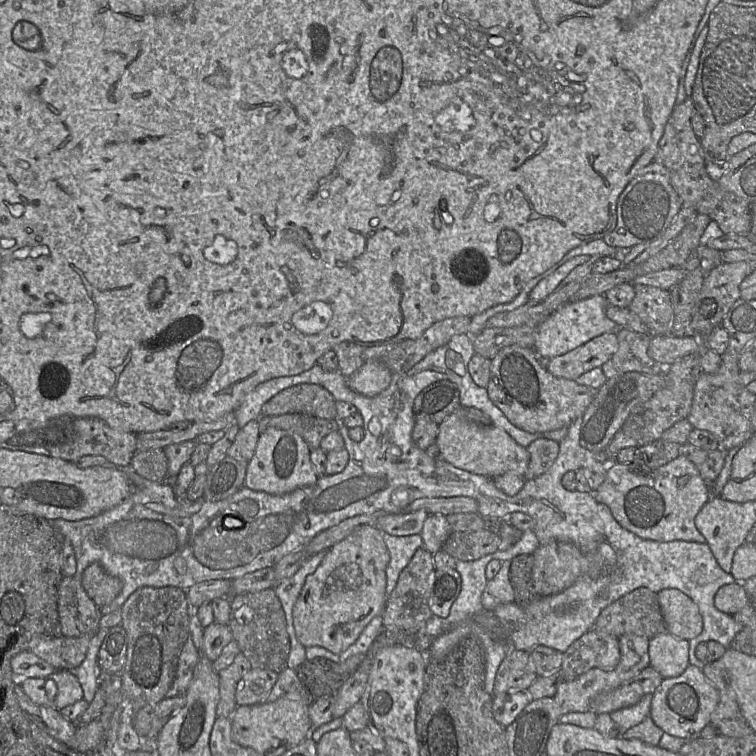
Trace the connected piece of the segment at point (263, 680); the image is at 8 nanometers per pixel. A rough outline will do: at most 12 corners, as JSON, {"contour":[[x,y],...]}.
{"contour":[[251,668],[238,683],[237,705],[264,703],[278,675]]}

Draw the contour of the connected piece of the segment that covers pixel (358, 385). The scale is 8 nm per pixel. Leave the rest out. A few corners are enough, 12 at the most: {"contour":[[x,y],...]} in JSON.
{"contour":[[370,359],[347,377],[355,392],[374,397],[391,383],[392,372]]}

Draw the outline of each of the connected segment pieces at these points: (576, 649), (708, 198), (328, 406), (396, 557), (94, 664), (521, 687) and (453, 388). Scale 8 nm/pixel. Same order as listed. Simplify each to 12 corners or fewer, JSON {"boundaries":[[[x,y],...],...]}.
{"boundaries":[[[591,629],[563,653],[572,681],[592,668],[611,671],[619,638]],[[692,97],[674,107],[654,161],[724,235],[749,235],[751,204],[706,170]],[[302,383],[264,403],[261,416],[288,413],[336,419],[336,399]],[[383,531],[390,554],[388,598],[416,550],[421,534],[393,536]],[[99,627],[84,661],[73,671],[84,699],[93,701],[100,684],[98,653],[109,628]],[[511,649],[494,695],[526,691],[537,678],[530,652]],[[440,380],[417,395],[415,420],[439,425],[461,407],[457,385]]]}

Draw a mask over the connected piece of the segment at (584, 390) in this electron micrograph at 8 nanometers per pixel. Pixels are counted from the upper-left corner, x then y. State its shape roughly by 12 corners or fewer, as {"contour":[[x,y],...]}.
{"contour":[[534,349],[491,359],[490,400],[546,433],[582,418],[598,389],[552,375]]}

